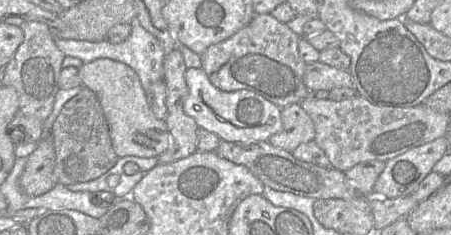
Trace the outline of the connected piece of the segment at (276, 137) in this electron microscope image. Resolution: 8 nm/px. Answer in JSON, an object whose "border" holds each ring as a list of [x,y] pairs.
{"border":[[[298,104],[281,108],[282,129],[268,139],[268,143],[288,152],[300,144],[314,140],[315,128],[312,119]]]}

